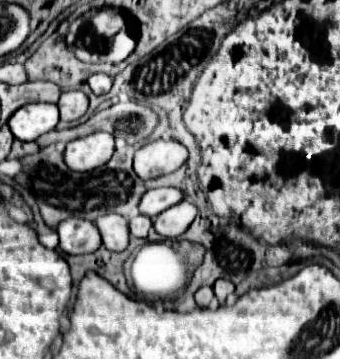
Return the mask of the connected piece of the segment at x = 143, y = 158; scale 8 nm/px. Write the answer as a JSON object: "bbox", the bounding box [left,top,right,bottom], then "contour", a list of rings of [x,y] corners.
{"bbox":[134,139,188,179],"contour":[[[156,139],[142,145],[134,155],[134,171],[140,179],[152,179],[176,171],[188,159],[188,151],[176,139]]]}

